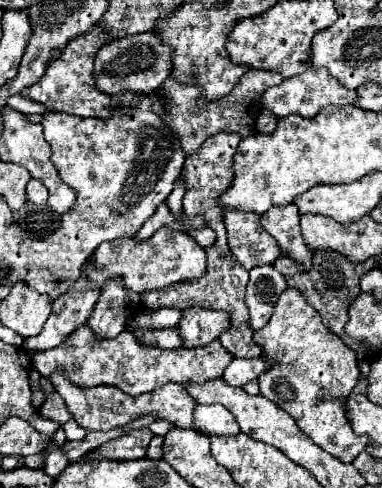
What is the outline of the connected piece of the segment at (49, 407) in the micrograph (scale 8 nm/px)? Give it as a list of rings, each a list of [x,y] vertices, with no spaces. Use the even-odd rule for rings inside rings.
[[[54,392],[52,396],[48,396],[48,400],[42,404],[40,408],[40,418],[46,418],[46,420],[54,420],[58,424],[64,424],[72,418],[72,414],[68,412],[64,400]]]

